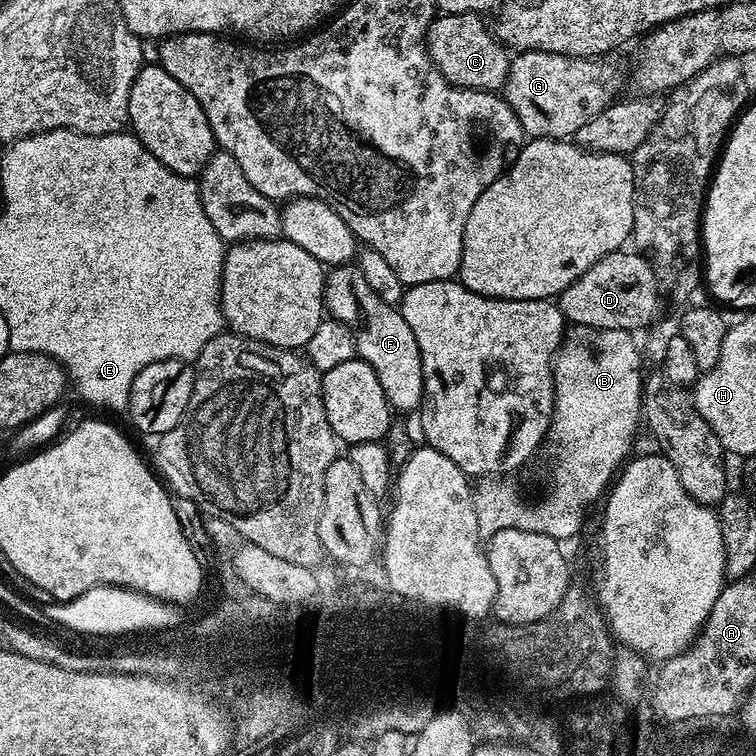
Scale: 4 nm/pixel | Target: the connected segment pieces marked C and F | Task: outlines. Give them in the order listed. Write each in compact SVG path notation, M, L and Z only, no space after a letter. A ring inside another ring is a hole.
M449 12L437 15L428 27L428 53L440 73L454 86L479 92L499 93L508 80L512 66L509 49L496 39L475 12Z
M352 262L333 267L325 275L324 307L331 319L356 331L355 355L374 366L374 374L378 374L378 382L382 382L382 394L386 394L388 405L397 413L415 413L424 401L425 393L422 354L420 343L414 339L414 330L410 330L406 318L402 318L399 307L378 298Z

